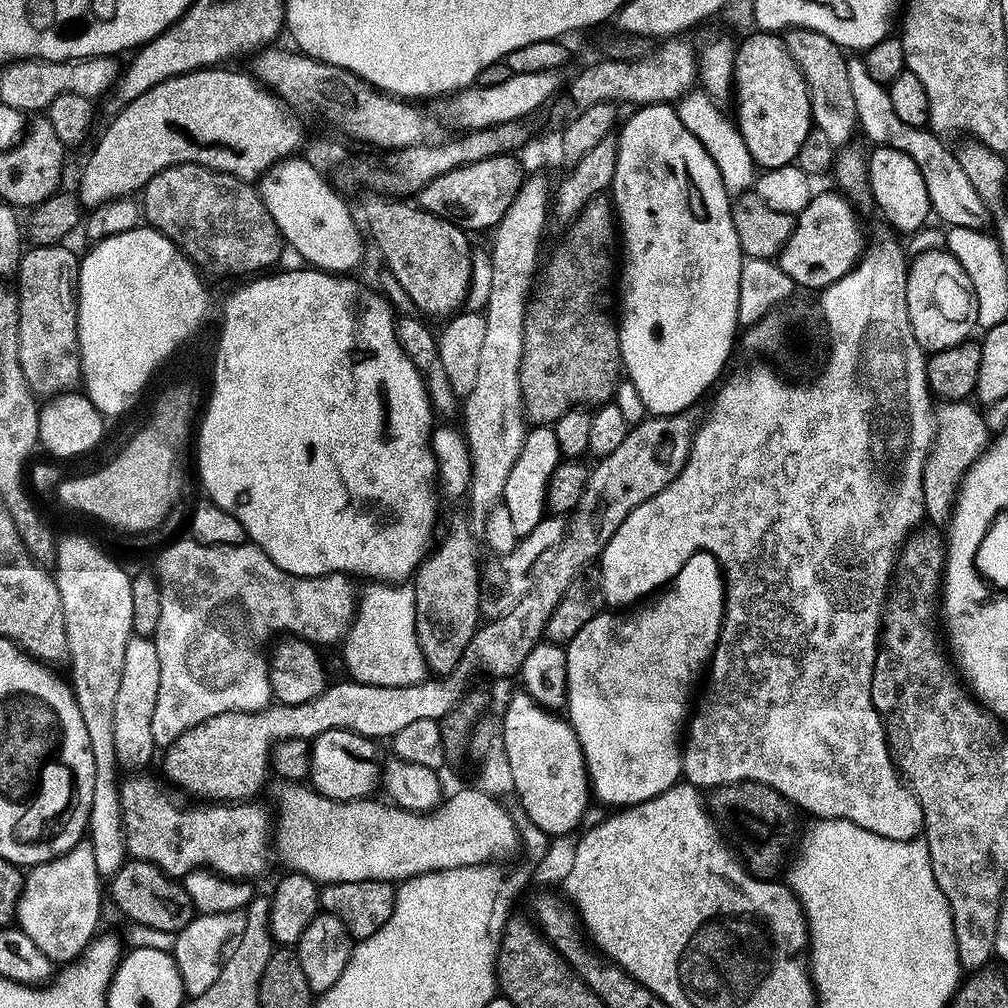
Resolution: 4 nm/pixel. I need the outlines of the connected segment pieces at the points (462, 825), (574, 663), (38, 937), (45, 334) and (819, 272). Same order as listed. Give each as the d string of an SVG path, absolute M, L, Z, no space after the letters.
M284 782L281 788L276 792L276 808L280 811L280 821L277 819L274 824L274 852L280 855L280 860L285 865L285 869L301 872L319 882L321 885L337 884L338 882L358 882L359 880L386 880L389 882L403 882L410 876L421 876L427 872L442 871L450 867L466 867L475 864L487 864L489 861L503 861L503 856L508 856L521 843L521 833L518 831L518 825L512 821L507 810L499 803L497 797L484 793L477 786L471 788L460 788L452 797L450 795L441 802L432 811L423 814L418 812L409 812L400 807L395 807L391 803L383 802L379 804L376 798L365 798L363 800L331 800L328 797L321 796L319 792L313 791L311 787L305 786L300 782Z
M709 552L694 554L684 563L682 570L676 572L676 576L667 587L655 593L654 598L631 610L612 611L616 613L611 611L605 610L599 612L594 618L590 618L590 622L586 622L586 626L582 626L582 630L578 630L578 634L574 634L574 638L566 645L566 682L568 683L566 719L572 725L574 734L580 743L580 750L584 755L584 767L588 769L591 795L595 799L597 796L604 804L613 804L611 807L619 810L630 804L646 802L670 790L681 779L682 721L689 711L688 699L692 696L692 687L695 686L700 671L702 671L702 676L706 665L711 661L713 652L716 651L716 641L720 638L720 625L724 623L724 577L720 571L720 563Z
M78 843L53 860L45 864L33 864L27 869L22 894L18 898L15 923L26 934L26 938L33 940L34 946L46 954L46 958L60 966L71 965L84 955L84 949L97 935L100 884L102 877L98 874L98 866L94 866L91 843Z
M67 243L32 246L20 259L18 358L22 374L32 395L37 398L51 398L61 392L71 392L82 380L78 338L81 257L75 256L68 247Z
M817 191L813 195L809 204L795 217L794 230L779 254L778 265L781 270L801 289L829 288L834 282L838 282L838 278L851 272L856 261L864 255L864 228L848 201L851 199L839 191L836 192Z

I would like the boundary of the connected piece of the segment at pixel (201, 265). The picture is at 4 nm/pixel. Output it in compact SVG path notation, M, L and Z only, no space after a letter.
M179 164L154 174L154 178L150 178L148 185L142 189L143 196L143 219L163 236L170 238L170 242L174 242L180 253L187 256L201 273L213 272L216 276L244 278L276 266L271 264L278 263L280 255L286 252L284 237L274 218L270 218L270 210L266 210L259 191L247 180L206 166Z

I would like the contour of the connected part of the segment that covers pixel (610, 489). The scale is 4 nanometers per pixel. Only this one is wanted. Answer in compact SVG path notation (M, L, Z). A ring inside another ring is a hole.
M691 411L676 412L673 416L649 415L641 424L629 427L626 438L622 438L622 443L611 454L601 456L595 461L596 469L593 467L589 471L588 481L584 492L580 495L580 501L576 503L576 507L567 517L563 538L560 539L560 543L556 545L551 555L543 561L539 571L535 573L528 593L509 612L481 623L470 642L467 654L458 662L453 672L439 678L425 678L417 684L406 686L374 686L344 678L341 684L329 683L318 695L310 698L310 702L301 704L273 702L257 712L227 712L218 714L214 718L206 718L206 722L198 722L198 726L190 726L190 730L183 732L174 743L163 749L164 772L169 780L167 783L177 784L182 791L197 796L197 798L192 798L200 802L248 802L255 797L252 795L263 786L264 779L270 776L272 748L278 742L290 738L302 738L311 742L326 730L350 730L354 734L373 738L381 738L380 736L391 738L394 734L398 734L398 730L410 726L410 722L439 721L455 708L470 687L468 679L472 676L472 668L477 668L488 676L515 677L519 673L522 662L526 660L526 654L530 652L533 645L541 643L546 622L550 614L554 614L562 594L566 594L566 586L570 586L574 574L578 574L578 570L582 570L587 564L599 561L600 555L604 553L604 547L608 545L610 538L614 538L618 526L622 526L630 510L642 506L642 502L654 498L654 494L658 494L667 484L674 482L674 478L678 478L682 466L688 461L688 451L692 448L694 435L692 415Z

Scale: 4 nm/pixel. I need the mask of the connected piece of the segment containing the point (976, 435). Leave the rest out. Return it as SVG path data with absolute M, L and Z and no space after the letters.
M946 400L935 405L932 449L928 452L922 470L924 514L929 525L944 526L952 519L952 506L956 503L956 493L960 491L964 475L989 443L990 433L983 411L975 403L968 400Z

